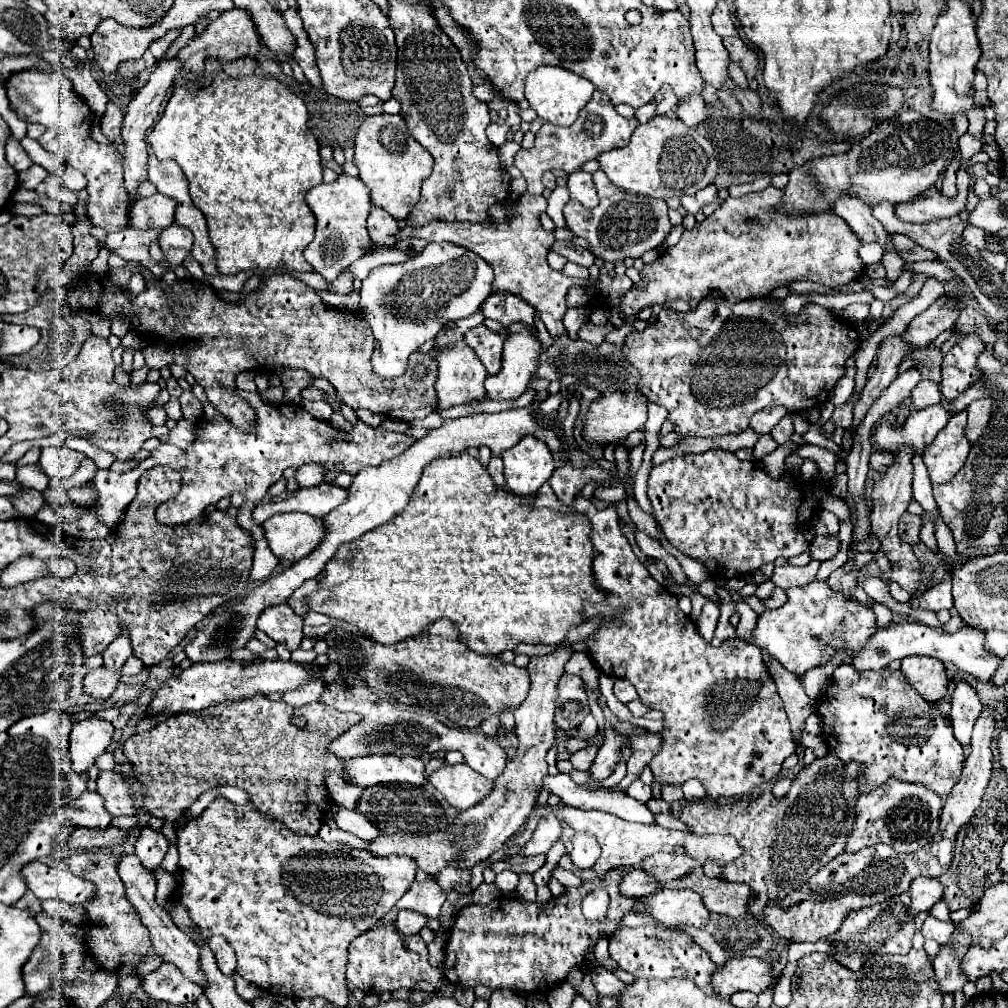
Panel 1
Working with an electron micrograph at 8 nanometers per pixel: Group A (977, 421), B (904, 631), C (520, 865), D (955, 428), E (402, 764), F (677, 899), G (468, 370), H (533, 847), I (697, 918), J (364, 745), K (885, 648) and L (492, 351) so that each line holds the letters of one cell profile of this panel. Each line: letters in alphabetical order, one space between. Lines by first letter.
A
B K
C
D
E
F I
G
H
J
L

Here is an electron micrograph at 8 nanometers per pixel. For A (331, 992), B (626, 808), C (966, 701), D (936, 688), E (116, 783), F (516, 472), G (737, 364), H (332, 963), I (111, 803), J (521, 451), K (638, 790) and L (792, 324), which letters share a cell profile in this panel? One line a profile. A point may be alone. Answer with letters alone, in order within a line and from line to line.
A H
B
C
D
E I
F J
G L
K

